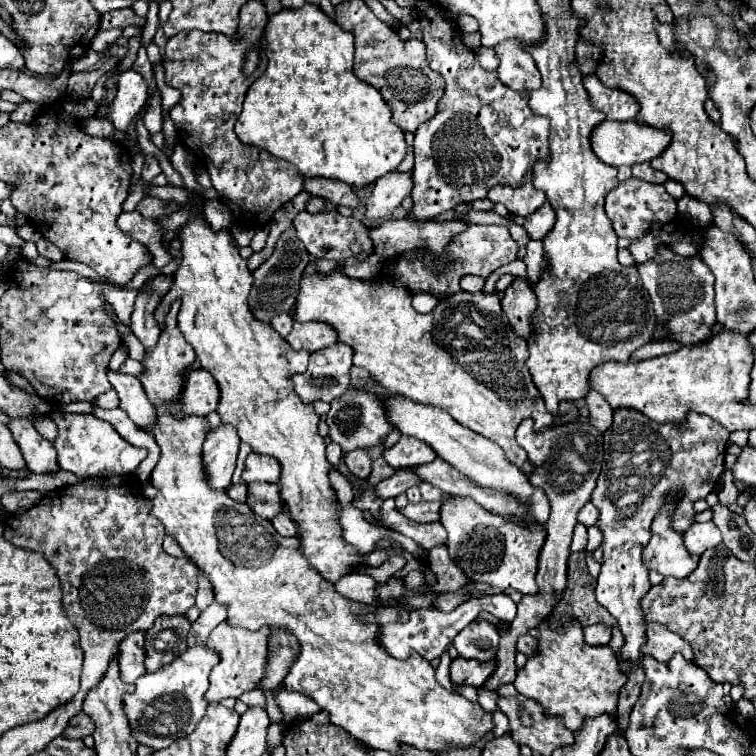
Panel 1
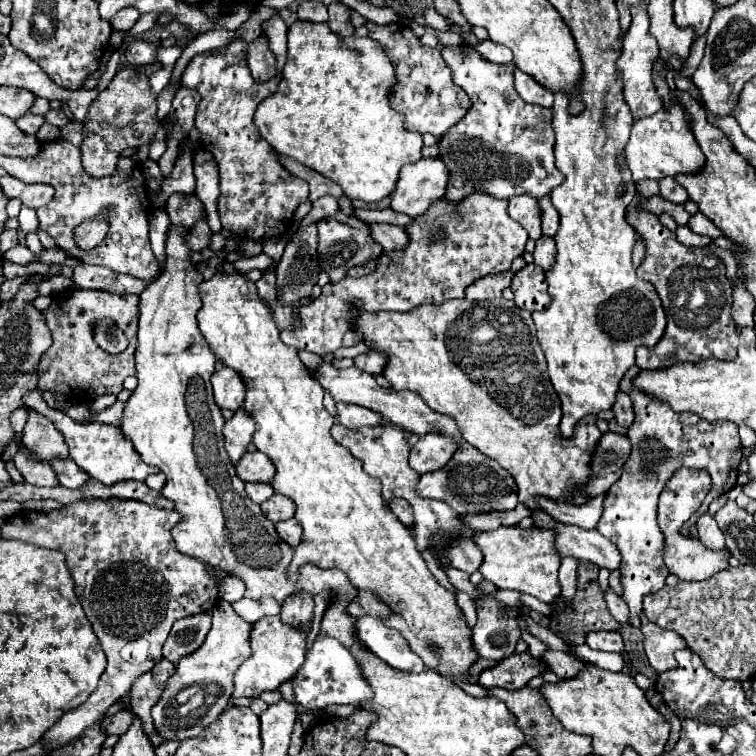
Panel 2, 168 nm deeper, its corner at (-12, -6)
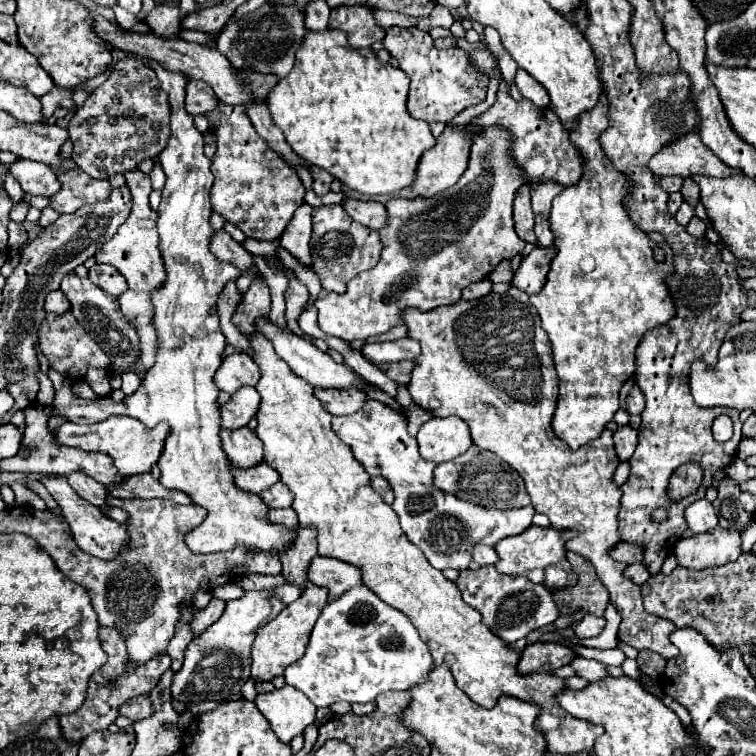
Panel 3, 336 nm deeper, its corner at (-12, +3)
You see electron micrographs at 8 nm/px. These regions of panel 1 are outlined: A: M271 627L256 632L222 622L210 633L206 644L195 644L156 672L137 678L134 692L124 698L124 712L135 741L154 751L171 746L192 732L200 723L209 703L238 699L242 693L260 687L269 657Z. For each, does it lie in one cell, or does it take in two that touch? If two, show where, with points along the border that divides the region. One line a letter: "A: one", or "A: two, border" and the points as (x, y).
A: two, border (206, 643), (219, 656), (219, 661), (210, 670), (209, 687), (204, 693), (208, 703)

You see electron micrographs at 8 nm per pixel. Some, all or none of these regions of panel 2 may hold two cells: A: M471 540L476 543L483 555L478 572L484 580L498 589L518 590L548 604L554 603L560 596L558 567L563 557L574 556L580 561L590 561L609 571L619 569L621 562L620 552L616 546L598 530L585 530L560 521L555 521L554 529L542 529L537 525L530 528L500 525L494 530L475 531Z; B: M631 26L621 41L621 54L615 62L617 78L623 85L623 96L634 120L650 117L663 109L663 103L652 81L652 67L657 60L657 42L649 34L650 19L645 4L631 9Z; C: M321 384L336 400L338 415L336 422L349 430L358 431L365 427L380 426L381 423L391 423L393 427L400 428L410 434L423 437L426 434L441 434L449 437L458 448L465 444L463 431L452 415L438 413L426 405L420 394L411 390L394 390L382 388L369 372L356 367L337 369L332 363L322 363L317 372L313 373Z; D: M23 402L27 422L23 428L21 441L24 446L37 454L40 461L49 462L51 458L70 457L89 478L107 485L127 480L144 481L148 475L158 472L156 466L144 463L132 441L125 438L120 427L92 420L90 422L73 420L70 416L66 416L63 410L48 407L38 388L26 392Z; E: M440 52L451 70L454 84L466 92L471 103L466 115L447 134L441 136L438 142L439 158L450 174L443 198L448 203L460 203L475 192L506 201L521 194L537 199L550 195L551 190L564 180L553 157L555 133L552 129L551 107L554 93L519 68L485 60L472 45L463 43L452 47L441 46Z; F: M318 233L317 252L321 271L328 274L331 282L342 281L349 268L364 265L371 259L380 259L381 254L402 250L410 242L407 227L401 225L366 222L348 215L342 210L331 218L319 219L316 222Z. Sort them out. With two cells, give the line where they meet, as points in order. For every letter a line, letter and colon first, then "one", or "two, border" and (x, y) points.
A: two, border (554, 529), (554, 546), (562, 557)
B: one
C: two, border (337, 403), (343, 401), (373, 409), (384, 421)
D: two, border (26, 408), (32, 406), (43, 414), (63, 435), (69, 456)
E: two, border (514, 68), (512, 74), (515, 91), (528, 103), (538, 103), (550, 108)
F: two, border (369, 224), (371, 236), (383, 252)

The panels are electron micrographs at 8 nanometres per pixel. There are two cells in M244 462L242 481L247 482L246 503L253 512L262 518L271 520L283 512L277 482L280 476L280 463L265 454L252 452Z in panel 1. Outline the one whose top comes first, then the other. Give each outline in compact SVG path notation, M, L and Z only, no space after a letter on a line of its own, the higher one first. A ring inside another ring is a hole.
M252 452L244 462L242 481L247 483L277 483L280 476L280 463L265 454Z
M247 483L246 503L253 512L262 518L271 520L283 512L284 505L280 499L280 490L277 483Z

